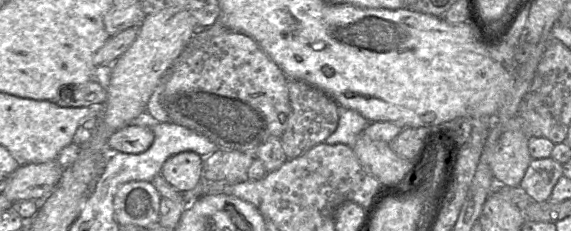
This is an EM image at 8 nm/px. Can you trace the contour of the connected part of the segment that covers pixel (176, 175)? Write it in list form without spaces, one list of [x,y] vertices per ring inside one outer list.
[[[182,152],[163,164],[161,175],[177,191],[192,190],[203,177],[203,157],[193,152]]]

